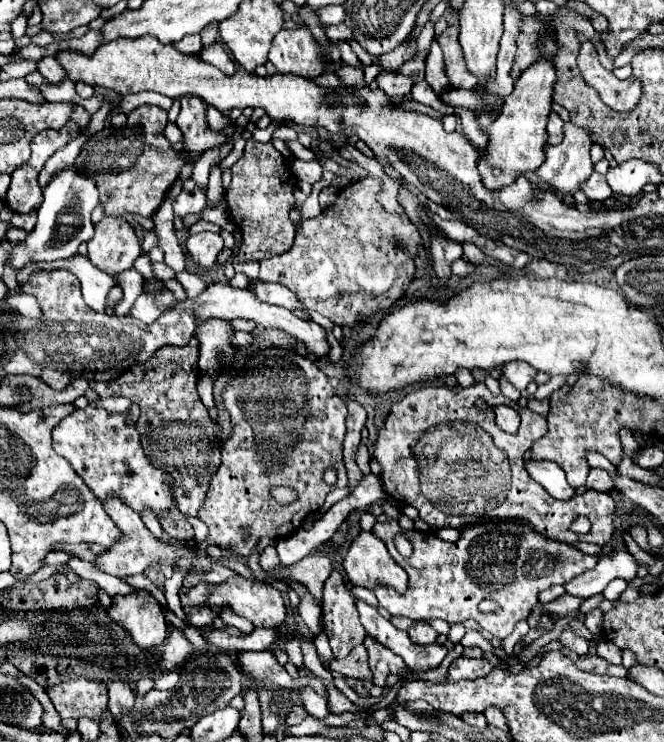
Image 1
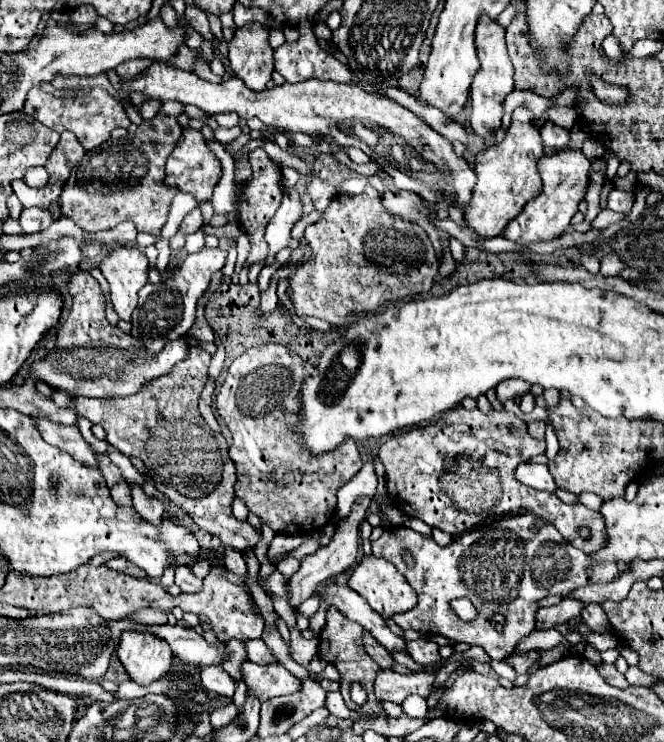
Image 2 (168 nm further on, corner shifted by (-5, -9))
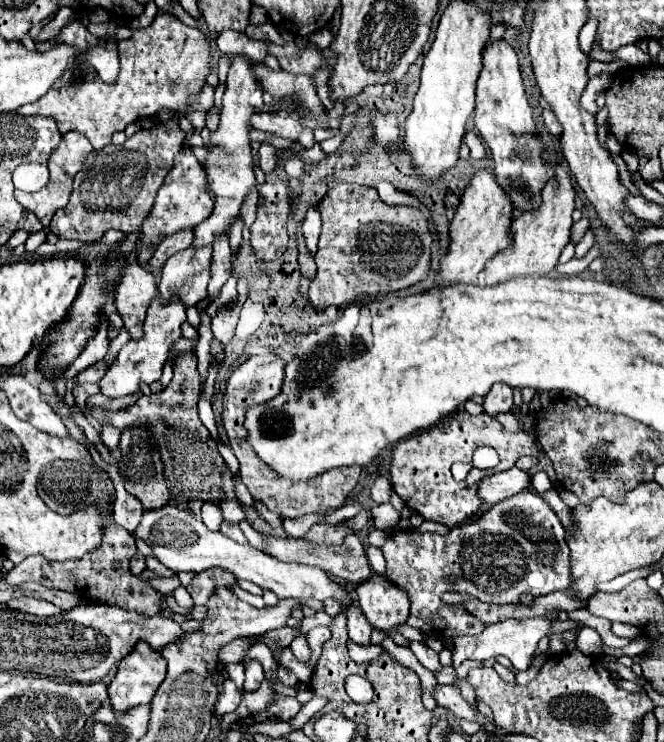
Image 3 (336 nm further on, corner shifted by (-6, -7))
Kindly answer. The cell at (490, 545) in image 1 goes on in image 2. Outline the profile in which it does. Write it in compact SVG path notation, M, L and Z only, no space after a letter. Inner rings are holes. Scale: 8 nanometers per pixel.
M518 514L484 522L482 526L460 534L444 548L432 538L426 538L406 526L390 526L390 530L384 530L384 534L372 542L372 554L390 560L418 594L418 604L410 612L392 616L402 630L440 634L452 642L476 644L482 646L494 660L508 658L514 646L536 628L540 598L552 594L566 596L570 590L594 582L606 582L618 574L616 564L594 562L590 554L570 546L558 530L554 530L554 526L534 518L534 514ZM404 548L412 552L416 560L414 568L408 568L402 562ZM460 596L470 598L478 610L478 618L474 622L464 622L452 610L450 602ZM492 612L502 612L506 616L502 634L486 622Z

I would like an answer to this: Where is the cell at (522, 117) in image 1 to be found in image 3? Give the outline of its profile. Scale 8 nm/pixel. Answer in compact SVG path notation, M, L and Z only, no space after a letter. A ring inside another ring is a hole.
M481 170L473 176L469 186L465 188L461 202L455 210L455 218L449 226L449 252L441 258L439 274L435 276L435 286L445 288L447 284L479 284L479 272L485 262L491 260L497 252L505 250L511 244L511 200L507 192L503 192L495 180L495 176L487 170Z

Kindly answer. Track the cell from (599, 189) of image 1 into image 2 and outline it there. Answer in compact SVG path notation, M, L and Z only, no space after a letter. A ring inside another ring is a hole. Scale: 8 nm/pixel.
M610 190L608 194L608 208L614 212L630 212L634 204L634 198L630 192L626 190Z

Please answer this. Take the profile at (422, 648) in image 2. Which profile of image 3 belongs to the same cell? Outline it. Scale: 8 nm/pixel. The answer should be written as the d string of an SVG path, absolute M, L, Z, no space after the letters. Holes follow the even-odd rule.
M411 642L409 648L413 650L413 654L417 656L417 660L419 660L427 670L431 670L431 672L439 672L439 670L443 668L441 662L439 662L439 654L433 652L425 642Z

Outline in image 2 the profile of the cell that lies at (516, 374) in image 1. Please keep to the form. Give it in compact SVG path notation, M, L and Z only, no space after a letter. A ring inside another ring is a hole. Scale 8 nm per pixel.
M510 378L506 382L500 382L496 386L496 396L498 396L500 402L504 402L508 398L520 398L520 396L524 396L528 392L530 392L530 384L522 382L522 380L514 380L514 378Z

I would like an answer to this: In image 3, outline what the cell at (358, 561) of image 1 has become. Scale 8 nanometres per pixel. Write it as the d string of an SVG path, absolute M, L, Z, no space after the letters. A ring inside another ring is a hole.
M373 576L371 580L367 580L367 584L359 584L355 592L357 592L357 600L359 600L359 606L361 606L367 622L375 630L391 632L397 626L407 622L407 616L409 616L409 600L407 600L407 596L403 596L403 590L399 586L395 586L395 584L391 584L389 580L385 580L383 576Z

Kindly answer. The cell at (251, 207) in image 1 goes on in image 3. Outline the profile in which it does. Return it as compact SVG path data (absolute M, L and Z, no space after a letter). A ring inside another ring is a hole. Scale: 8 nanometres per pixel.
M275 172L267 174L267 182L259 186L265 204L257 208L257 220L251 226L251 246L259 260L275 260L287 248L287 216L289 190Z

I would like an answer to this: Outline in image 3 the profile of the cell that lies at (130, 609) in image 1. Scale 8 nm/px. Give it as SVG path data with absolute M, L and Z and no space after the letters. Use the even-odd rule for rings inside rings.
M137 644L135 646L135 652L131 652L129 656L125 656L119 662L117 676L109 684L109 700L111 700L111 706L113 706L115 716L123 716L123 714L127 714L127 710L131 710L135 706L149 704L151 698L155 696L159 684L163 682L165 670L167 670L167 664L165 664L163 656L159 656L157 650L147 648L147 644Z

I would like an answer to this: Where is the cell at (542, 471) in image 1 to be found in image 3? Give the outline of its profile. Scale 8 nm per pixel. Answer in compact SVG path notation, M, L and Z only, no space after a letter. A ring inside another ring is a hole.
M511 468L505 472L491 474L477 484L477 496L485 504L497 504L509 496L515 496L515 492L521 492L531 482L531 476L519 468Z

